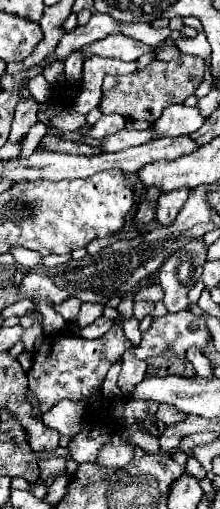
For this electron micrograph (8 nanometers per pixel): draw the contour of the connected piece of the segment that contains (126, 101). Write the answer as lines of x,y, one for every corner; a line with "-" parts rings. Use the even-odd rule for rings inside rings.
181,55
171,61
151,61
143,71
129,75
107,75
103,81
103,99
99,109
109,113
119,113
131,119
143,119
153,123
161,111
169,105
183,103
189,95
195,95
197,87
203,83
203,59
197,55

